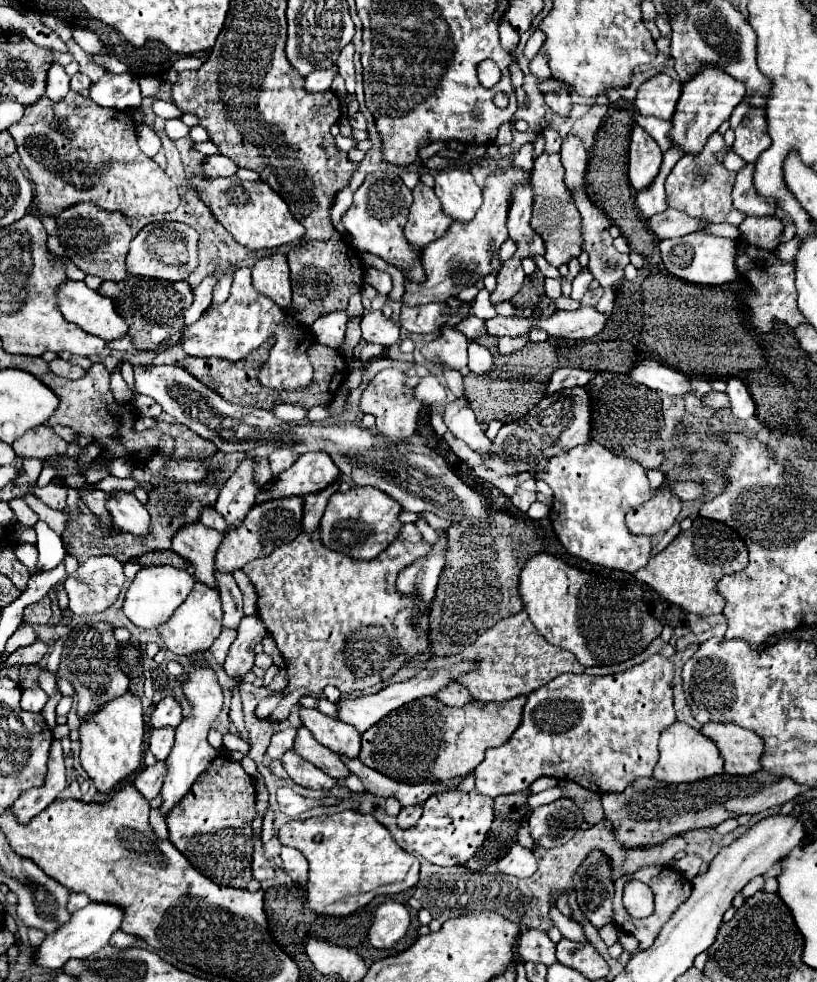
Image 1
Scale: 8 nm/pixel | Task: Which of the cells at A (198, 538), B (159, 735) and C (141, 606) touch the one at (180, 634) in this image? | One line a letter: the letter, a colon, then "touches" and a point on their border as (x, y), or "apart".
A: touches (205, 582)
B: apart
C: touches (179, 606)

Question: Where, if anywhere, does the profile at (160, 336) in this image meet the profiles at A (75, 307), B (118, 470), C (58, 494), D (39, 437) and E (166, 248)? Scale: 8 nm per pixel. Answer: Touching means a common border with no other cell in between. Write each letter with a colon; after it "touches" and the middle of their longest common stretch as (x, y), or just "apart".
A: touches (115, 309)
B: apart
C: apart
D: apart
E: touches (156, 279)

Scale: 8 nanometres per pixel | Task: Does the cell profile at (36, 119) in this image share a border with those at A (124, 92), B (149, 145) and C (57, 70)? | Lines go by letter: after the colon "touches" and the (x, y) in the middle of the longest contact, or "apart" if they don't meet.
A: touches (105, 106)
B: touches (139, 146)
C: touches (56, 100)

